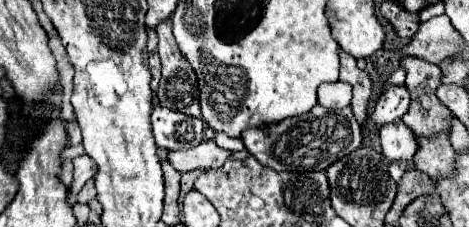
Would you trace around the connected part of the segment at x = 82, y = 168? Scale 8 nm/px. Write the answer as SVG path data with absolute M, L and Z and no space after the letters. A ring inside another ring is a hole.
M80 155L74 159L74 183L68 187L68 205L74 207L76 205L76 195L80 193L82 185L94 177L94 161L90 161L90 157Z

